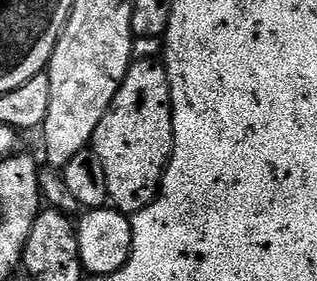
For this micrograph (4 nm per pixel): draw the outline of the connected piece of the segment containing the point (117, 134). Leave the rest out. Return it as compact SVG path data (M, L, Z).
M132 60L131 66L127 68L127 78L121 83L109 111L105 111L105 119L97 123L97 131L90 143L90 148L95 150L97 159L101 159L105 171L105 183L109 186L107 199L110 208L128 215L145 211L149 203L153 203L158 197L159 186L163 183L163 172L167 170L175 146L171 114L171 84L167 66L158 60L155 61Z

